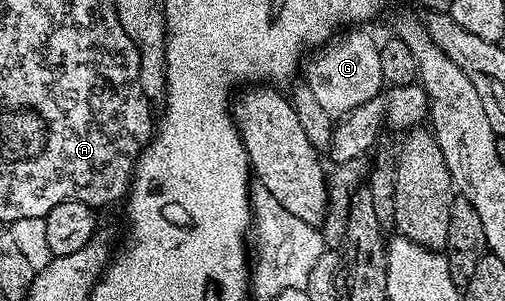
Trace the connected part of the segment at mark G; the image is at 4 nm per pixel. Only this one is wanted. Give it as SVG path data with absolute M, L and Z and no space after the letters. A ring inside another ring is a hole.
M356 26L337 35L327 47L313 55L317 56L312 61L307 61L309 64L306 83L315 95L315 100L333 118L349 116L355 108L362 107L380 95L385 87L380 44L370 33L363 32L364 30L363 27Z

